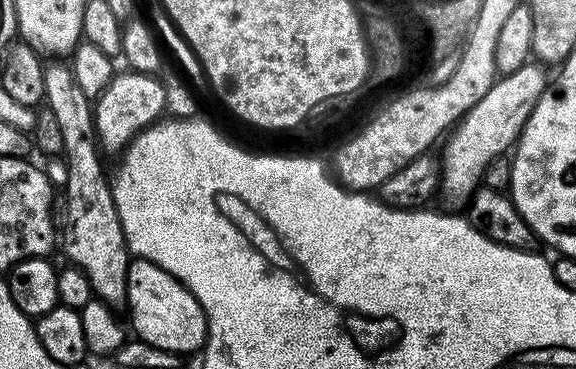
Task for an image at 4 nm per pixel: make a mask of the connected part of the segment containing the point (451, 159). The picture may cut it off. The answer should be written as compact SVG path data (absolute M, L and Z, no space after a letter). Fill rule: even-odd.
M527 62L514 73L499 77L449 133L440 155L440 188L448 201L456 206L465 205L478 190L487 166L517 143L536 102L549 85L550 78L545 71L543 65Z

